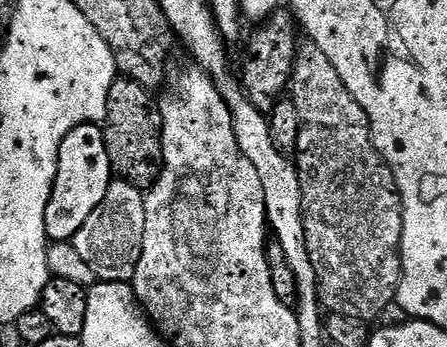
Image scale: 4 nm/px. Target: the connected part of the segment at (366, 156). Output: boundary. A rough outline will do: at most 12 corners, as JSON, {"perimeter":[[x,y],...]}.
{"perimeter":[[293,64],[307,254],[330,313],[396,301],[403,206],[369,115]]}

